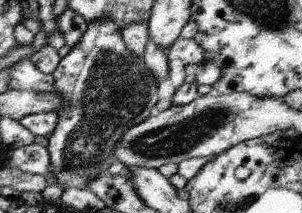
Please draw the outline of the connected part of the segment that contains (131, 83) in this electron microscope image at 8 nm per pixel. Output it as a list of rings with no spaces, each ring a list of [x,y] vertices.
[[[110,18],[88,22],[80,39],[60,58],[51,74],[54,78],[55,93],[61,97],[64,107],[56,113],[56,125],[49,133],[45,147],[49,155],[49,169],[63,190],[81,190],[107,170],[113,147],[120,141],[123,133],[151,114],[150,109],[159,100],[156,94],[157,81],[152,79],[144,62],[127,49],[121,38],[121,31]]]

